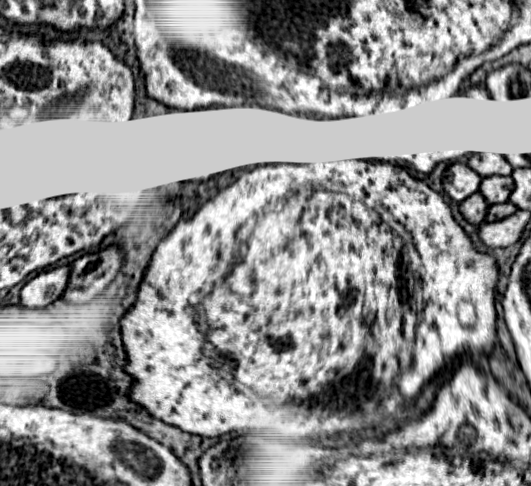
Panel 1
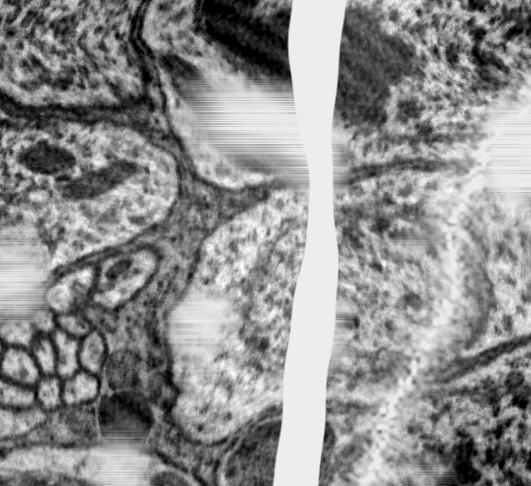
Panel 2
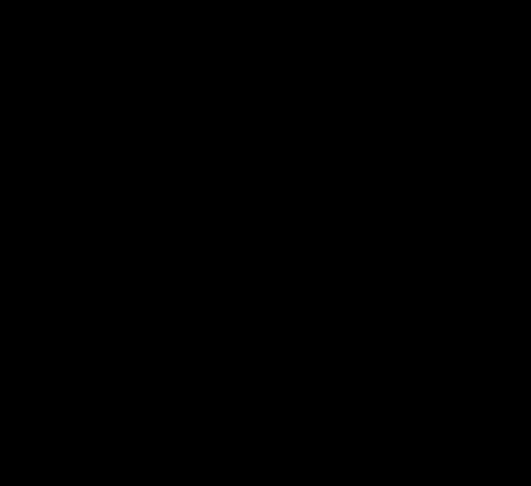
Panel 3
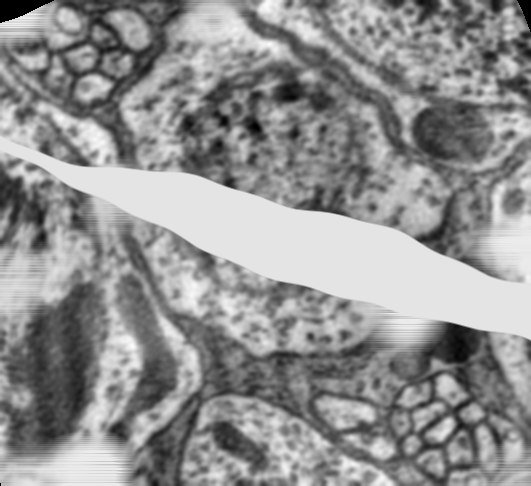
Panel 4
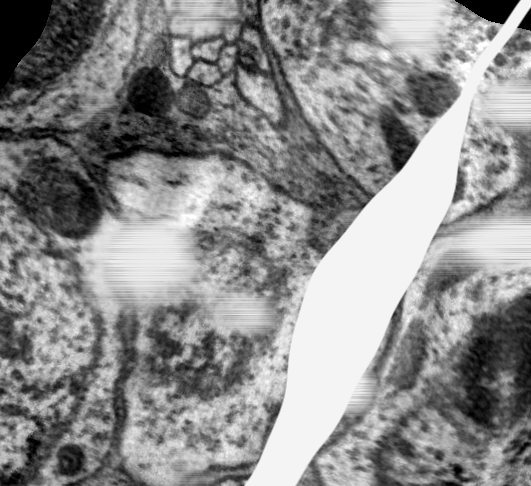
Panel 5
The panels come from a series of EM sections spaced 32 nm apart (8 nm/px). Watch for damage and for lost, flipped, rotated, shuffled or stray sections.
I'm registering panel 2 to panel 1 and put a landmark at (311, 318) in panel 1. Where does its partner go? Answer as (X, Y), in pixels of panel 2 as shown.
(372, 306)

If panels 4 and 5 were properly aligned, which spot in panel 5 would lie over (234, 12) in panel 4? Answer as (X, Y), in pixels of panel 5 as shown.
(121, 449)

